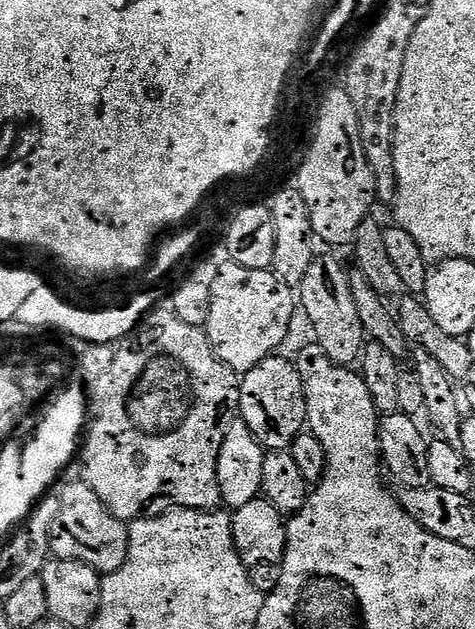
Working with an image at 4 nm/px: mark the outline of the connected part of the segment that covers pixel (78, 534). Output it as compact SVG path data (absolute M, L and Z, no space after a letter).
M86 481L71 483L64 491L61 491L57 527L59 532L53 543L53 551L58 558L70 559L74 556L100 573L110 573L121 569L129 553L131 533L128 524L112 513L90 483Z

